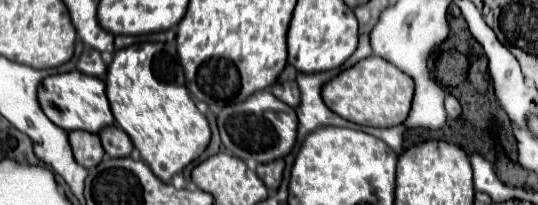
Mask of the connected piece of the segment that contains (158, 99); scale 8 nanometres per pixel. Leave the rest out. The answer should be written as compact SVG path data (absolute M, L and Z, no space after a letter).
M146 42L146 44L132 44L128 48L116 50L112 62L108 64L104 82L106 82L106 96L108 96L114 120L130 136L130 140L132 140L134 148L140 152L142 160L150 166L154 176L158 176L162 182L170 182L170 178L174 174L182 172L208 146L210 128L208 128L204 114L198 112L196 104L192 102L190 94L186 92L174 42L166 42L166 44Z

